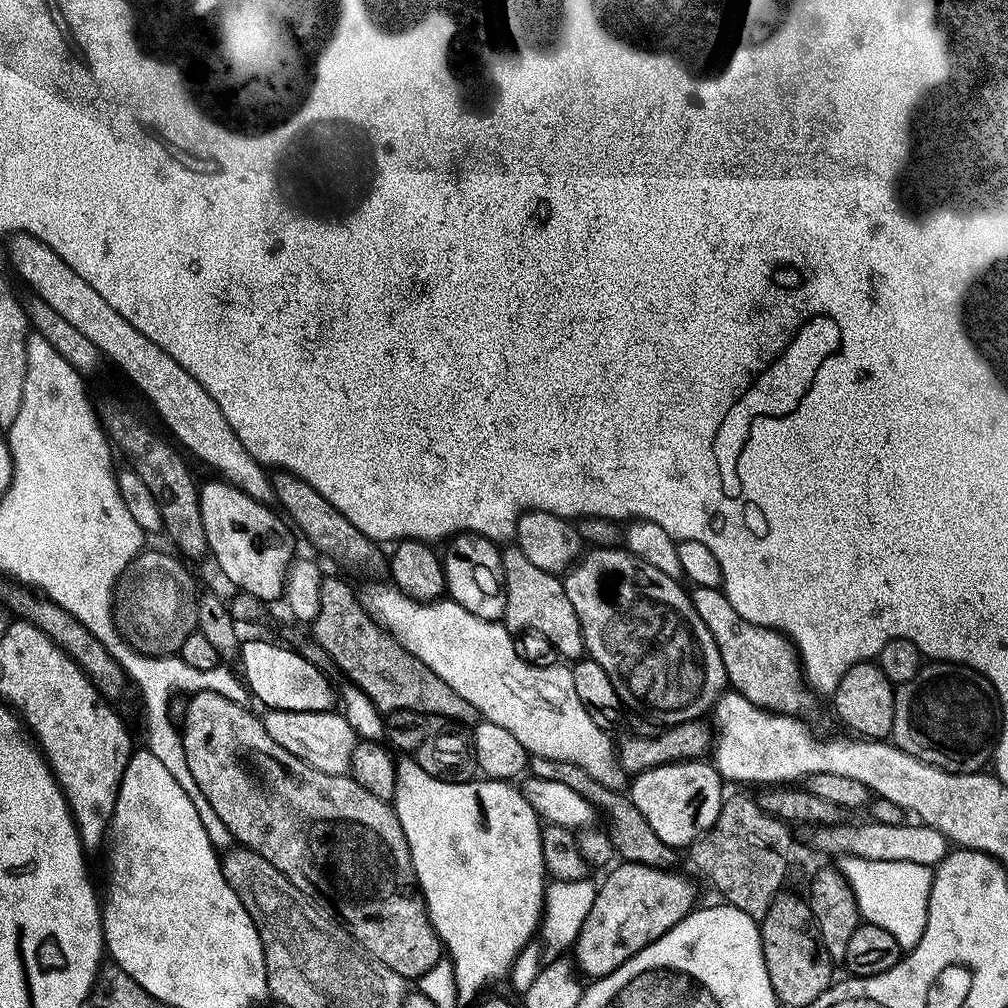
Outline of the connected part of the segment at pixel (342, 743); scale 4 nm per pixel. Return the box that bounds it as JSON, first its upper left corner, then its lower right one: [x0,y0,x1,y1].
[263,708,358,776]

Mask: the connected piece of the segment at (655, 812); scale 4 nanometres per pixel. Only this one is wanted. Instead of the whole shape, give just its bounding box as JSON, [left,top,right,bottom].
[630,758,726,850]

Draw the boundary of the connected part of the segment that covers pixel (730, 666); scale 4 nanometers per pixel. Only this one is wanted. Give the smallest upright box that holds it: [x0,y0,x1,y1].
[690,587,817,717]

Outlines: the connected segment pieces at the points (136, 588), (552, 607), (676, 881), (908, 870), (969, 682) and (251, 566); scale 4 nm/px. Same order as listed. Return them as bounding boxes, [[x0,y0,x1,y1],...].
[[110,551,198,656],[500,546,585,662],[574,862,698,978],[842,862,933,950],[891,662,1002,772],[199,478,294,602]]

